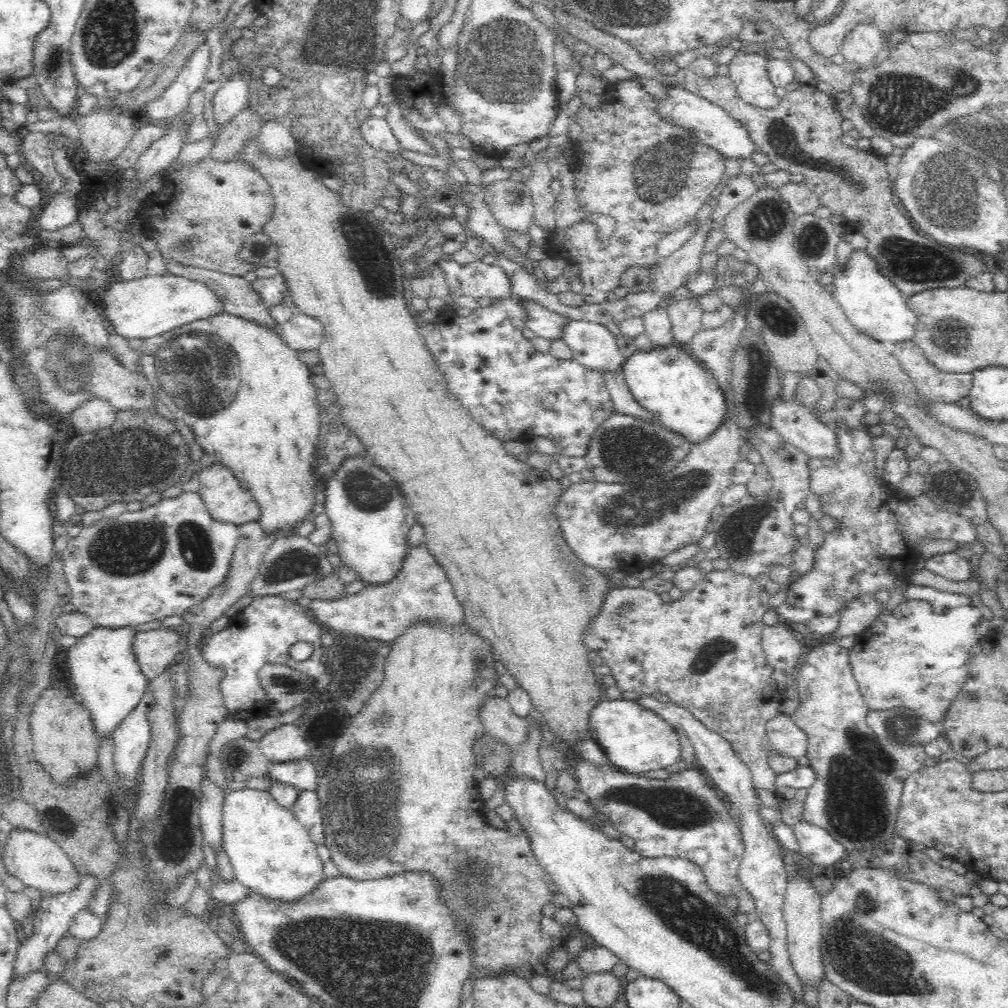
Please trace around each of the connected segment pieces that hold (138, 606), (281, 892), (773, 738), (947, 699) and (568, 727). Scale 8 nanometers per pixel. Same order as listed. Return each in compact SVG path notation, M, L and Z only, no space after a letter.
M183 492L176 497L163 498L158 503L151 506L144 506L140 510L125 511L120 516L114 518L102 517L92 524L83 526L78 536L70 537L63 555L63 571L71 588L71 604L73 610L85 614L92 619L96 627L110 626L138 626L154 620L162 620L168 616L184 617L190 609L198 608L205 598L212 597L212 594L224 584L229 573L231 560L238 540L238 527L214 521L206 512L200 495L197 492Z
M252 789L234 791L225 798L224 848L233 866L235 880L254 896L268 901L292 903L309 897L325 882L316 844L295 820L272 800L269 792Z
M780 712L766 722L765 730L772 751L796 760L807 756L808 736L792 721L791 716Z
M908 599L873 622L870 628L855 635L856 642L850 649L851 666L863 702L869 710L887 710L903 707L919 714L924 722L930 722L941 728L950 712L954 700L961 694L969 676L970 648L974 646L980 634L989 634L989 621L982 618L982 609L978 612L968 610L968 605L939 612L929 602Z
M254 142L245 146L245 160L253 162L258 170L265 175L272 188L276 202L276 214L265 226L264 233L270 235L276 244L280 245L281 257L278 258L279 272L286 277L289 293L296 306L296 311L314 317L322 323L324 334L319 344L321 354L321 366L323 374L330 381L334 389L337 403L341 408L346 428L349 428L365 446L366 452L372 463L398 482L402 488L407 502L414 508L415 520L425 530L424 543L430 554L442 567L448 582L454 591L458 604L462 607L462 616L465 622L469 622L474 630L477 630L494 647L497 660L506 668L506 671L516 682L519 688L525 690L530 696L533 709L542 716L546 728L554 734L556 739L569 753L572 761L580 759L578 744L586 740L595 740L596 736L590 729L592 710L606 698L606 686L603 684L596 670L599 660L595 658L592 648L589 648L589 636L593 633L593 622L597 620L605 605L606 597L614 589L613 579L592 566L588 568L578 554L568 546L565 531L561 527L561 518L557 513L558 503L561 501L565 490L554 480L547 471L542 472L533 469L526 462L516 459L504 450L503 442L490 436L486 429L474 424L470 413L462 408L460 401L450 393L442 374L434 369L432 357L426 351L422 338L417 334L416 321L406 308L402 283L405 277L401 269L402 262L395 255L395 242L382 228L371 213L362 214L353 212L341 206L337 194L331 193L321 181L316 181L316 172L312 172L302 165L297 154L292 158L281 161L270 161L268 157L258 157Z

